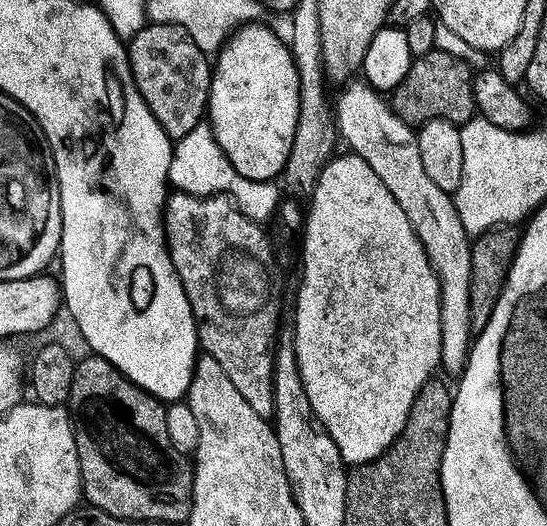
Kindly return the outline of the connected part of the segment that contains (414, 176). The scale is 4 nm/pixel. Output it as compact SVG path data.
M350 80L340 87L341 95L335 100L336 130L340 141L346 142L348 149L357 154L367 164L383 184L387 184L387 192L395 196L395 204L403 208L407 220L411 220L411 228L415 228L415 236L423 244L429 257L429 263L441 285L441 361L440 365L453 376L460 375L465 368L471 345L471 307L469 305L469 284L471 272L471 238L459 224L457 213L453 207L453 199L444 190L440 190L427 176L423 169L423 160L419 157L419 144L414 127L407 125L393 110L392 105L378 91L374 90L365 80Z

